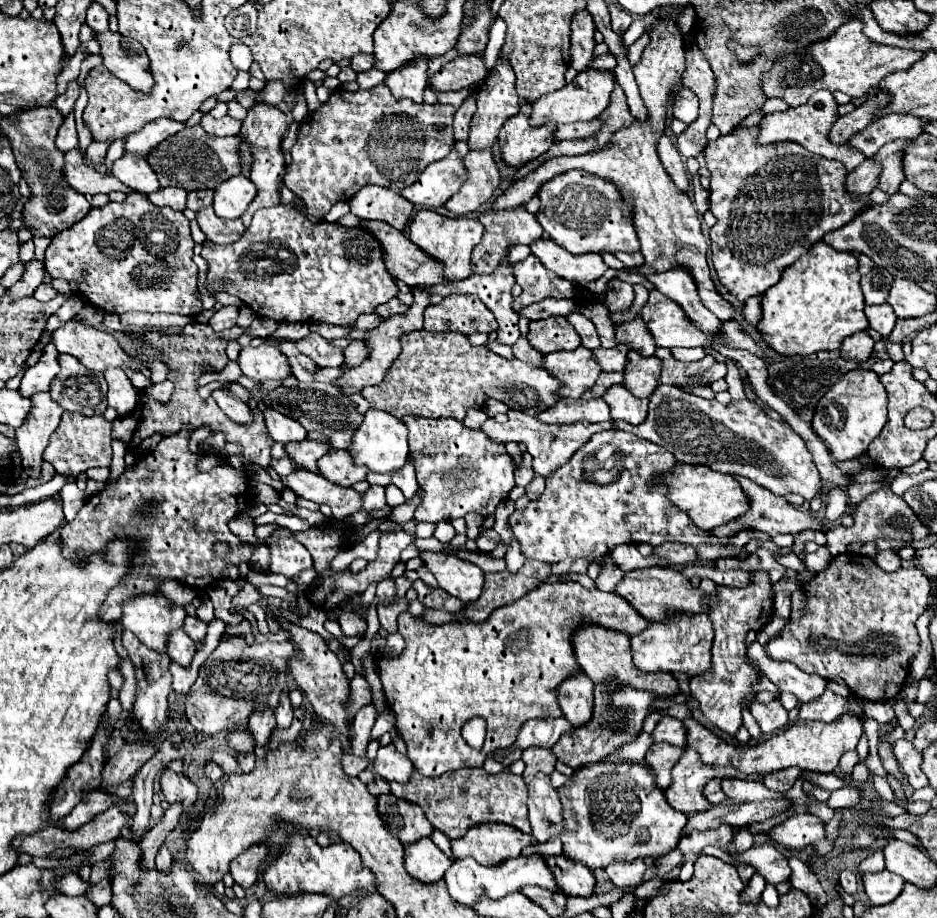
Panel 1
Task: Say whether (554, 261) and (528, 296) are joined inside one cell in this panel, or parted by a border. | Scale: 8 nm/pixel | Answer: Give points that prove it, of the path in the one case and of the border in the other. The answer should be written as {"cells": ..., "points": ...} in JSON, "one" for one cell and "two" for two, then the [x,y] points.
{"cells":"two","points":[[531,253],[537,256],[550,272],[566,279],[568,282],[574,283],[576,286],[581,286],[583,289]]}

